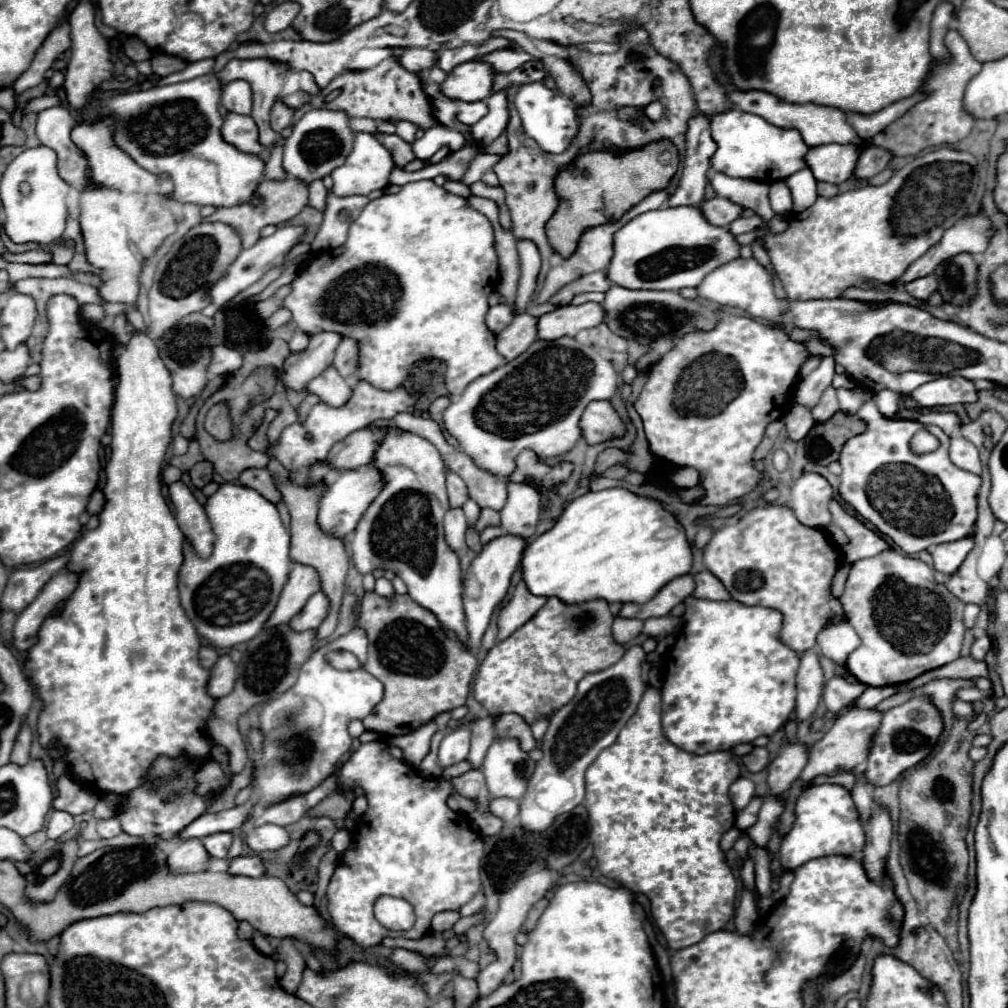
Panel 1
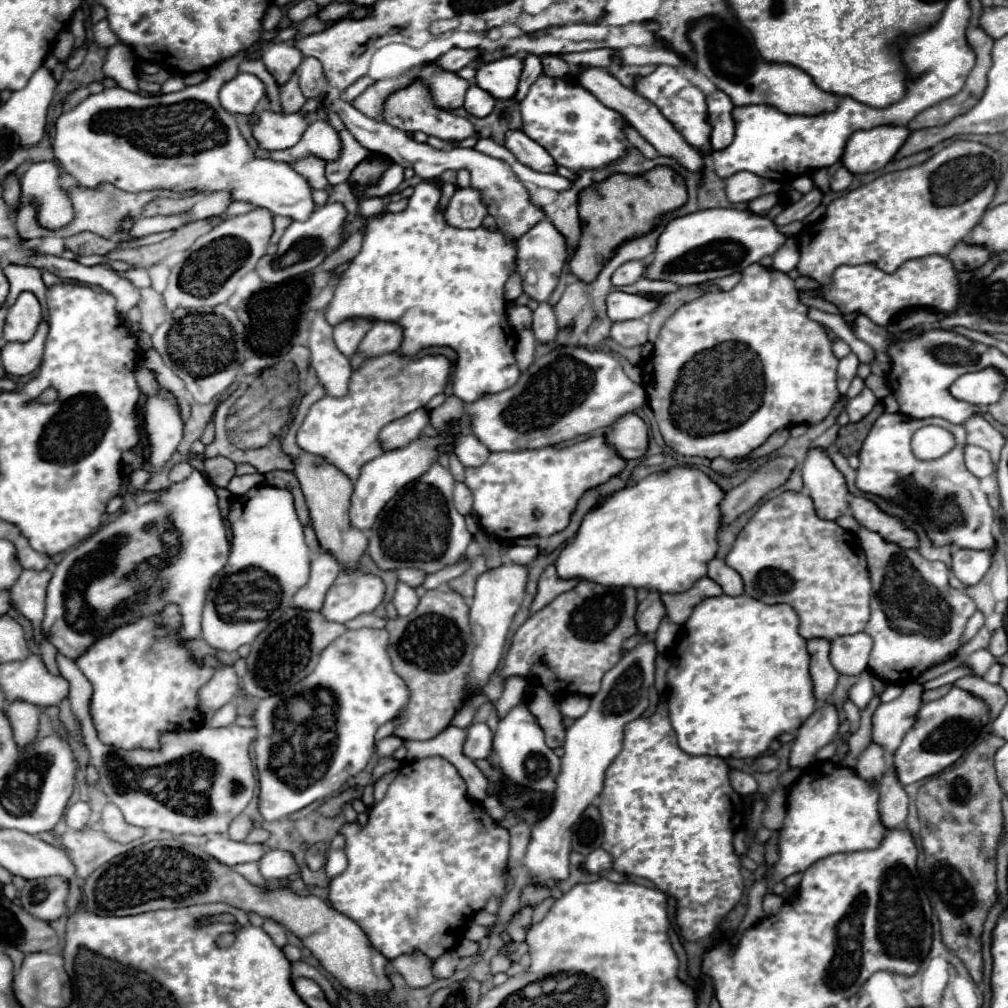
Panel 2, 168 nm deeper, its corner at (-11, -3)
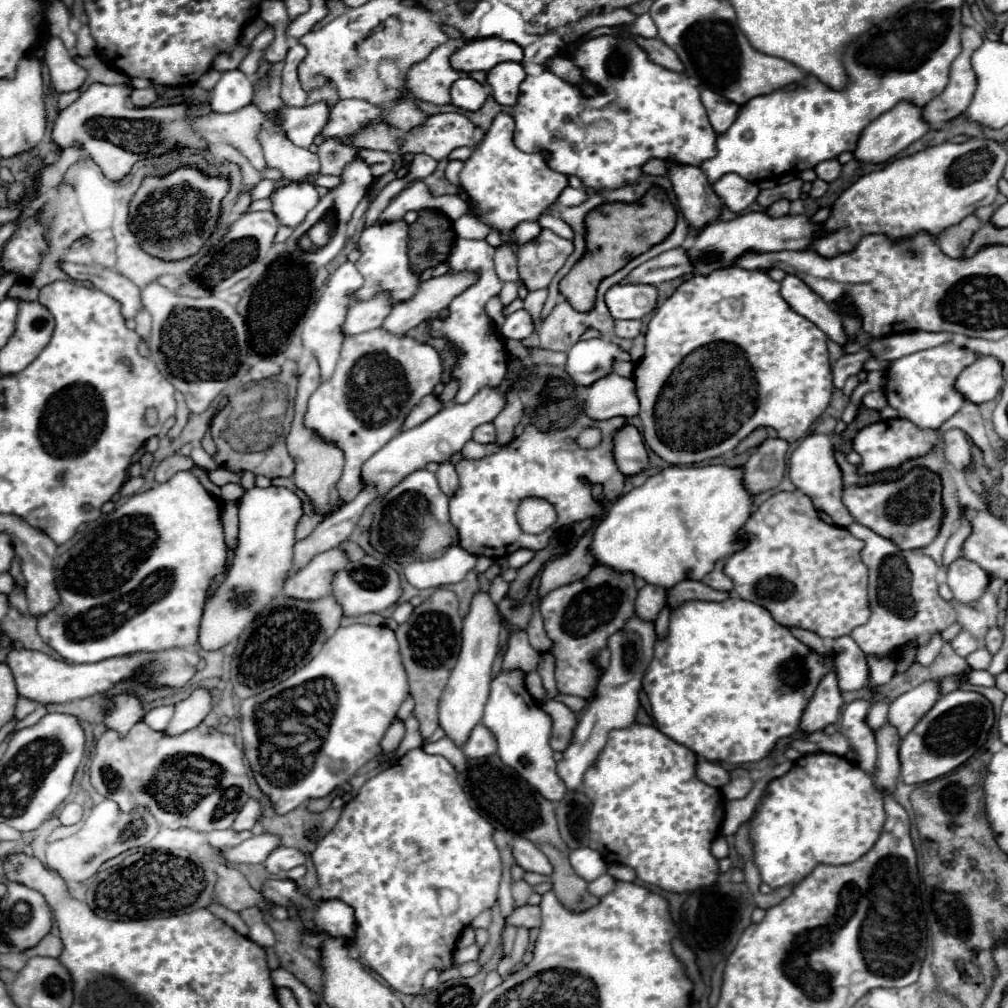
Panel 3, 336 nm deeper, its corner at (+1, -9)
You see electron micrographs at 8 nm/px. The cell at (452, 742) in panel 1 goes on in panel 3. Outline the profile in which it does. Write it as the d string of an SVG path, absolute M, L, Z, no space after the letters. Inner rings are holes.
M477 725L469 737L469 741L463 745L463 753L467 757L487 757L497 751L497 741L493 741L493 733L485 729L485 725Z

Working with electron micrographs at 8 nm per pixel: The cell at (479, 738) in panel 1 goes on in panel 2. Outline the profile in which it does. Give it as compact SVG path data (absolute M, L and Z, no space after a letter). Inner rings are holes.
M513 677L505 683L505 689L503 689L503 695L501 699L497 699L493 703L499 719L503 719L519 701L525 699L525 693L527 693L527 681L521 679L521 677Z

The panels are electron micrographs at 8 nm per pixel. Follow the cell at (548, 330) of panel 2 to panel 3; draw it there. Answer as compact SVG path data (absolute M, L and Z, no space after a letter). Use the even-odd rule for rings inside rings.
M537 289L537 291L531 291L525 299L525 309L531 313L533 321L539 323L539 315L541 315L541 309L543 309L543 303L547 299L547 289Z

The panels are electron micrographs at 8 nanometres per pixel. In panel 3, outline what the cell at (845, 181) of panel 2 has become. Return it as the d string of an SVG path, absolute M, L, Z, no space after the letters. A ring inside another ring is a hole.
M833 159L833 161L823 161L821 165L815 167L815 173L817 173L819 179L831 183L831 181L835 181L835 179L839 177L839 173L841 173L841 163L839 163L837 159Z

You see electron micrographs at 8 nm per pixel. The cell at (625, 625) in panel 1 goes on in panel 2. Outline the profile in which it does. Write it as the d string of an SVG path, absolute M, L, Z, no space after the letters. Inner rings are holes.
M651 591L647 595L647 599L643 603L639 603L639 607L637 607L635 621L637 621L639 633L655 633L657 627L661 625L663 617L665 617L665 607L659 599L659 593Z

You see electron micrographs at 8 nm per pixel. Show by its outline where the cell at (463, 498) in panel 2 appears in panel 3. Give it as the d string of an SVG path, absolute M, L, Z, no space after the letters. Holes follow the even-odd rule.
M445 461L445 463L439 463L439 471L437 471L437 479L439 479L439 487L441 491L451 497L459 485L457 481L457 473L455 473L455 465L451 461Z

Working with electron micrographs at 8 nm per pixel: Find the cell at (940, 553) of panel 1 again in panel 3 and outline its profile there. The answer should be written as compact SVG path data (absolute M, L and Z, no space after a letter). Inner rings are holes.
M957 559L947 569L947 585L951 587L955 601L971 603L983 597L989 585L989 575L977 563L969 559Z

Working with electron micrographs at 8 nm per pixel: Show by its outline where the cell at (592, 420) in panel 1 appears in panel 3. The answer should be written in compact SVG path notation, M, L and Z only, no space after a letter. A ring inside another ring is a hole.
M625 425L615 433L615 463L627 477L641 473L649 465L649 455L641 433L633 425Z

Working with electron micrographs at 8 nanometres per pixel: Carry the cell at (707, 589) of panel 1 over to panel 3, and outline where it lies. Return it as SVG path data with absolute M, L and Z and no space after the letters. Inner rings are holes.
M717 561L715 569L703 577L703 583L713 589L719 589L719 591L731 591L733 581L723 573L723 567L725 567L725 561Z

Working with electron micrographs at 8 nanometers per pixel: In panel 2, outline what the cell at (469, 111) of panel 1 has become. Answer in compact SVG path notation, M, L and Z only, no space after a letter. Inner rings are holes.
M471 85L465 95L465 109L469 115L487 117L495 109L495 99L477 85Z

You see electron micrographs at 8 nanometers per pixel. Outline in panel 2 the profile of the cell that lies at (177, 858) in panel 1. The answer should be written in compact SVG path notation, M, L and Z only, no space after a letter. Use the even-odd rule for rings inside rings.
M217 837L207 841L205 853L213 855L219 863L225 863L229 867L245 861L259 861L265 853L265 845L249 845L249 843L237 843L227 837Z

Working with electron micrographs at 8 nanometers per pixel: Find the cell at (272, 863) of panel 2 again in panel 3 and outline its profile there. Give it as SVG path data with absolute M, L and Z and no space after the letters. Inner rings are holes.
M277 847L265 861L265 867L271 875L279 875L283 871L289 871L297 865L305 863L305 855L299 849L293 847Z

